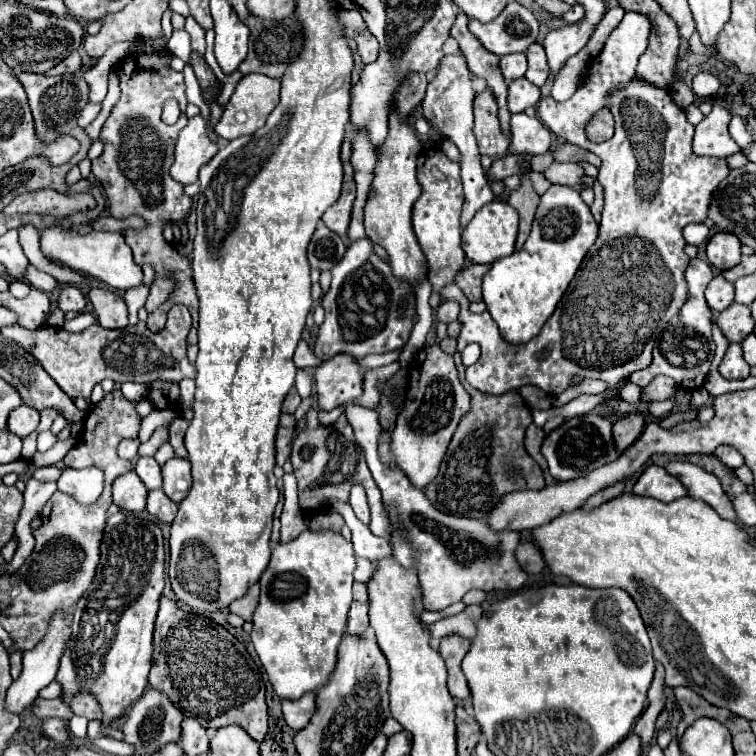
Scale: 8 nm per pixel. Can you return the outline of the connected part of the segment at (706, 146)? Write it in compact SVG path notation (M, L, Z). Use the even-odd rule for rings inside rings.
M714 105L710 115L706 115L696 125L696 135L694 135L694 153L696 155L728 157L728 155L734 155L740 151L740 147L728 135L730 117L732 115L724 107Z

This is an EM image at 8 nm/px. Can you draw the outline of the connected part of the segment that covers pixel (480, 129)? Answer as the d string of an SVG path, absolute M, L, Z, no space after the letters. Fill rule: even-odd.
M488 89L474 99L474 135L482 155L492 159L502 159L506 155L510 141L500 131L498 105Z

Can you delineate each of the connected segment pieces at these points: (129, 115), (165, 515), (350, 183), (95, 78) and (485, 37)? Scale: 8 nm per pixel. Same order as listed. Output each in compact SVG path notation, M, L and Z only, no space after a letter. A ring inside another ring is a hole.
M160 49L154 55L132 55L124 61L122 73L120 73L120 89L122 97L114 105L110 117L106 119L100 137L104 139L104 153L92 161L92 173L102 183L104 193L110 201L110 211L116 219L128 217L128 215L140 215L146 219L148 227L144 231L124 231L126 243L130 245L134 253L134 261L138 265L150 263L156 273L160 271L172 271L176 275L176 291L172 293L172 299L160 307L160 315L166 315L168 309L176 303L182 303L190 309L192 315L196 315L196 321L192 325L187 336L188 345L198 343L198 297L192 283L192 269L188 263L188 257L180 255L172 243L166 243L162 237L162 227L170 223L170 219L184 219L192 209L192 197L184 195L184 185L176 183L170 177L170 165L174 159L174 145L178 139L178 133L188 123L188 117L184 115L186 107L186 95L184 95L184 77L182 73L176 73L168 69L170 53L166 49ZM168 99L176 99L180 103L180 119L174 125L162 123L162 105Z
M162 489L148 491L148 507L146 509L148 509L150 515L154 515L156 519L160 519L164 523L172 523L174 515L178 511L176 503L170 501Z
M344 163L344 185L342 185L342 193L338 197L338 201L326 209L326 213L322 215L322 221L328 229L332 229L334 233L338 233L340 237L346 235L348 231L348 223L350 223L350 211L352 211L352 203L354 203L354 195L356 195L356 183L354 183L354 169L352 163Z
M116 43L114 47L110 47L100 59L98 63L83 74L83 77L90 87L90 101L92 103L102 103L108 91L108 73L116 63L116 57L132 53L134 51L134 43Z
M510 1L490 23L470 19L468 29L494 55L526 51L538 37L538 21L532 19L532 13L520 13L518 1Z

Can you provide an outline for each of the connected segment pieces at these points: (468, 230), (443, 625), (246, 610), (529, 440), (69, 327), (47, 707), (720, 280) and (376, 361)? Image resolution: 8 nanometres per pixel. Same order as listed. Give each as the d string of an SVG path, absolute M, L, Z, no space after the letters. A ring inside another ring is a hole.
M494 199L484 205L474 219L462 231L462 249L472 263L494 263L496 259L508 257L514 253L514 243L518 235L518 213L506 201Z
M474 605L474 607L466 607L462 613L452 615L452 617L444 617L436 623L432 623L428 627L432 641L436 643L442 637L448 635L460 635L464 639L472 639L474 637L474 619L480 619L482 615L482 607Z
M256 583L256 585L252 585L252 587L250 587L250 591L248 591L242 599L234 601L228 609L230 609L232 613L240 615L244 621L252 621L254 609L258 607L258 593L260 593L260 585Z
M532 423L532 425L528 427L528 431L526 431L524 445L526 445L528 455L530 455L530 457L532 457L532 459L542 467L542 469L546 469L546 459L544 459L544 455L540 453L542 441L544 441L544 431Z
M84 311L84 313L78 313L74 319L66 321L62 329L66 329L68 333L82 333L82 331L84 331L84 329L88 329L92 323L96 323L94 315L92 315L92 313L88 313L88 311Z
M36 699L36 715L44 715L44 717L60 717L64 721L70 721L72 719L72 711L70 707L62 701L62 699Z
M722 273L716 275L706 287L706 301L714 311L724 311L734 301L734 283L726 281Z
M396 349L396 351L390 351L390 353L384 353L384 355L366 355L362 359L356 359L360 367L364 369L374 369L374 367L382 367L382 365L388 365L392 361L398 361L402 349Z

